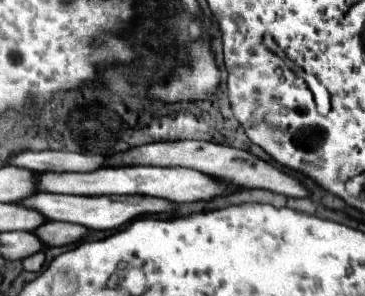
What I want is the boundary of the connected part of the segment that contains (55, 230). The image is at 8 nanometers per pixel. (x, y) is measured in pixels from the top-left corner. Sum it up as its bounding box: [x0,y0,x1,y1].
[33,222,87,248]

